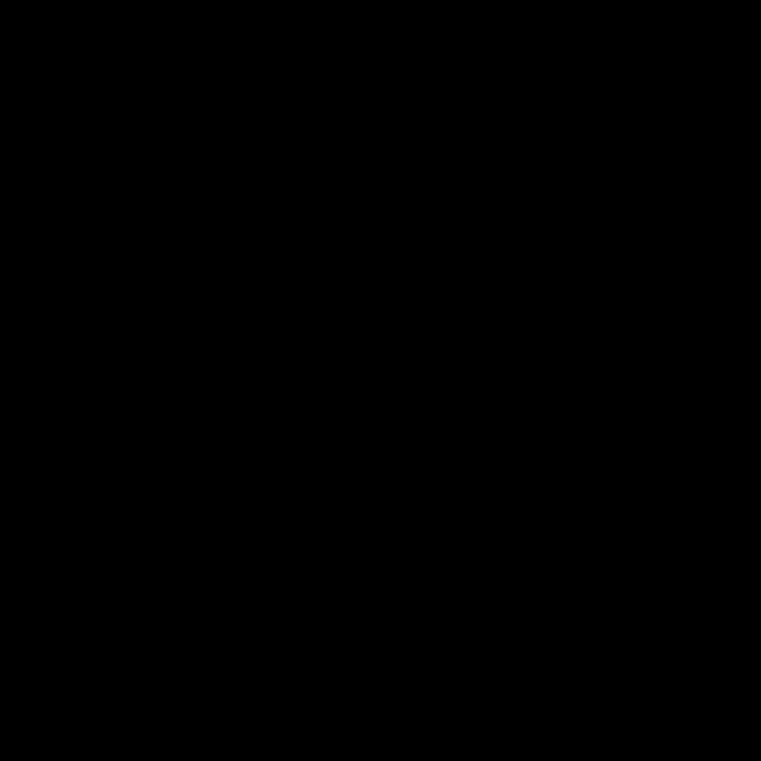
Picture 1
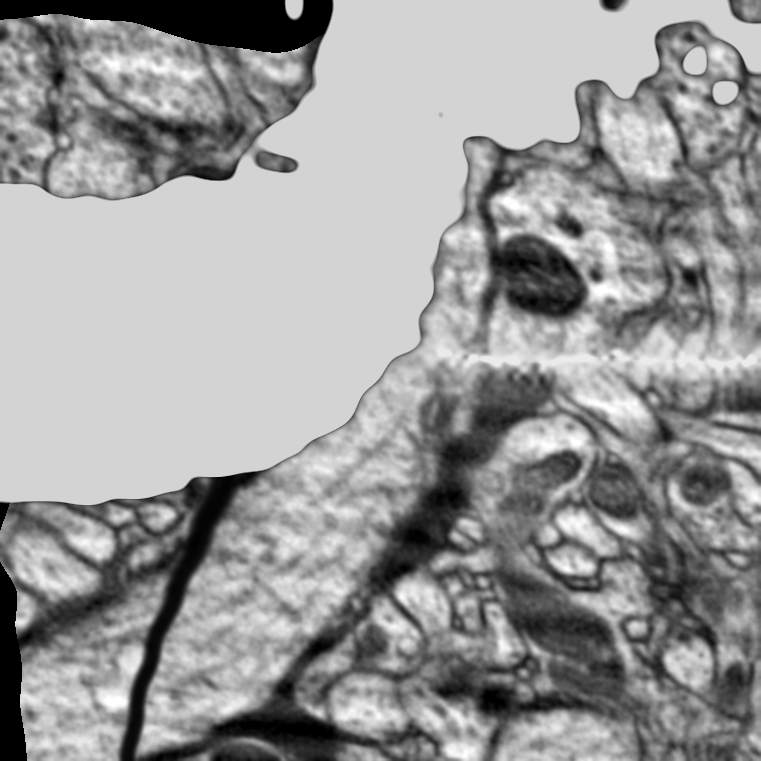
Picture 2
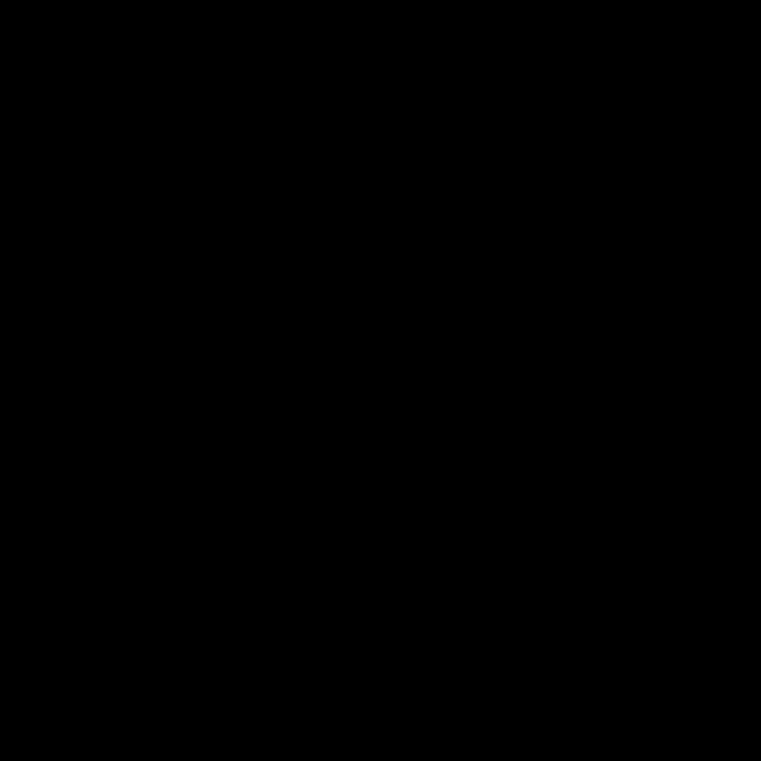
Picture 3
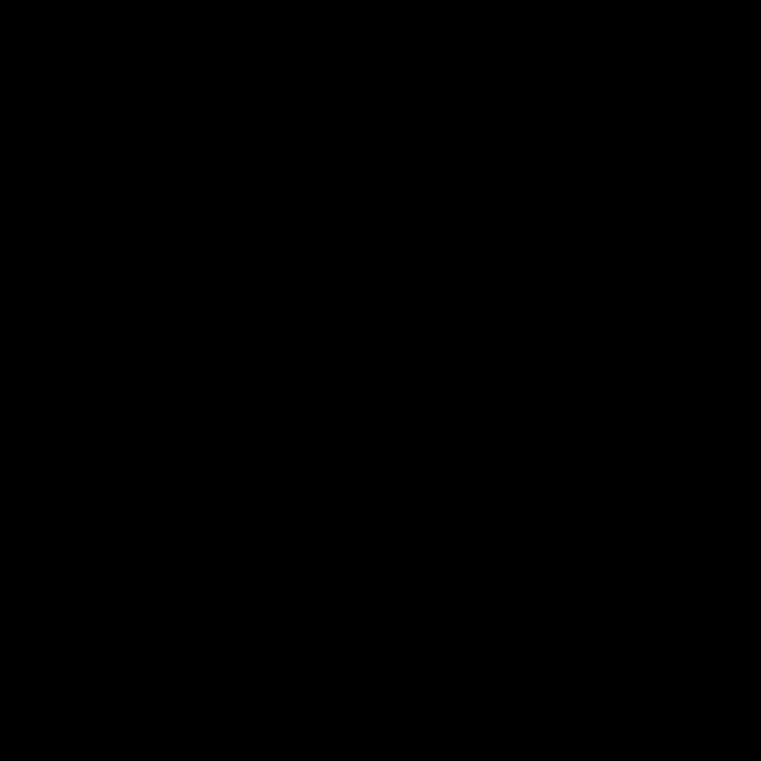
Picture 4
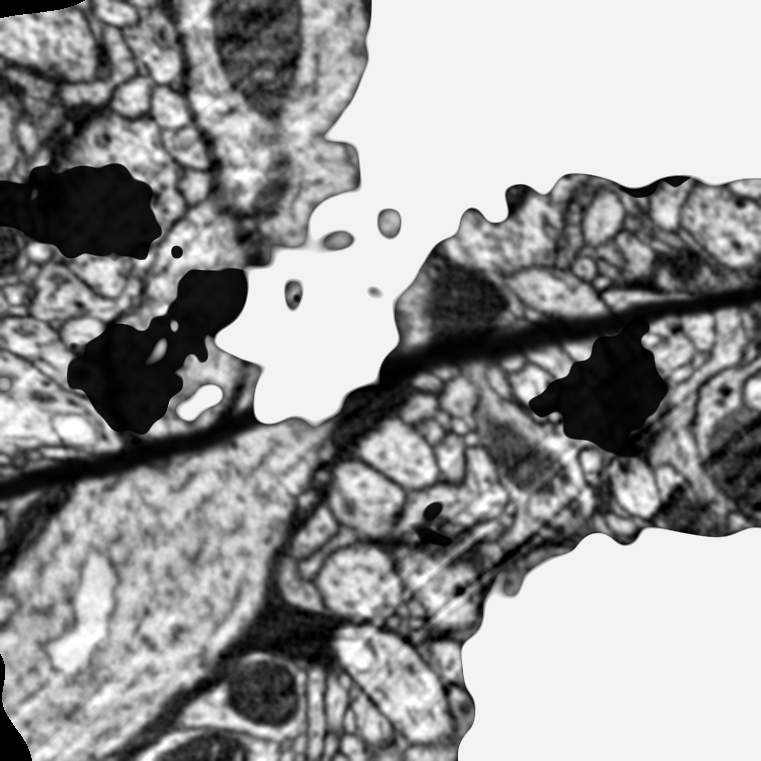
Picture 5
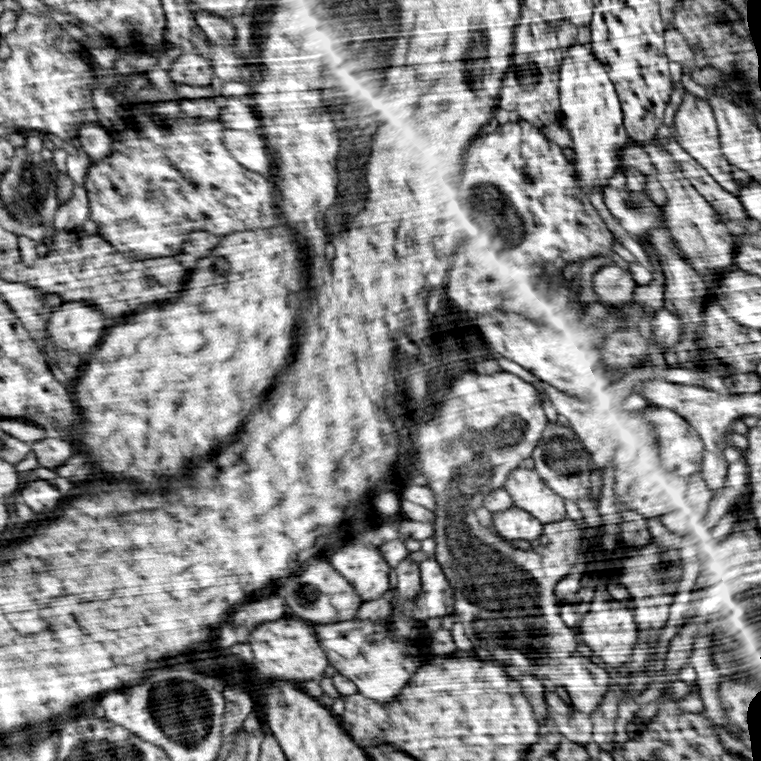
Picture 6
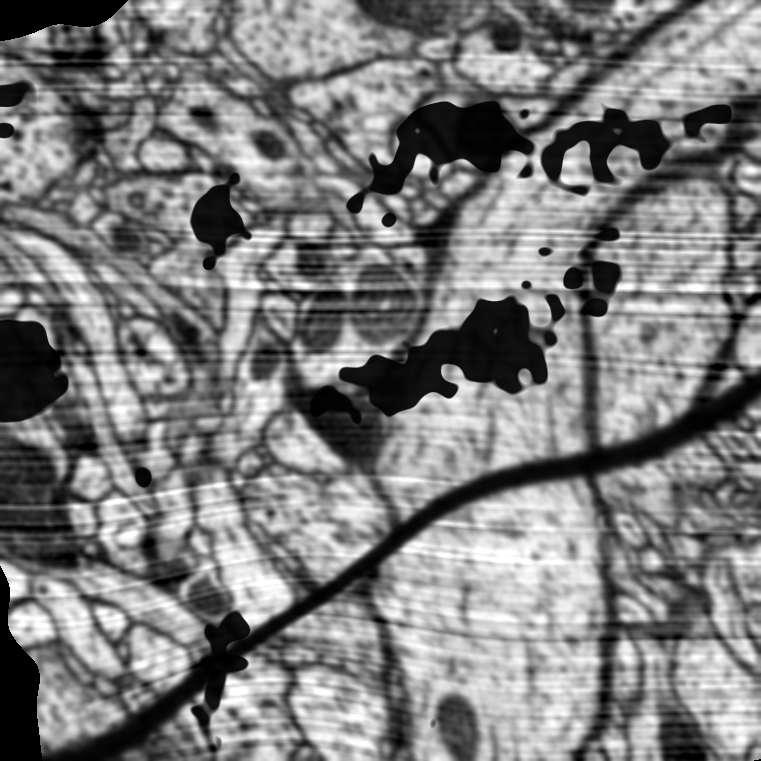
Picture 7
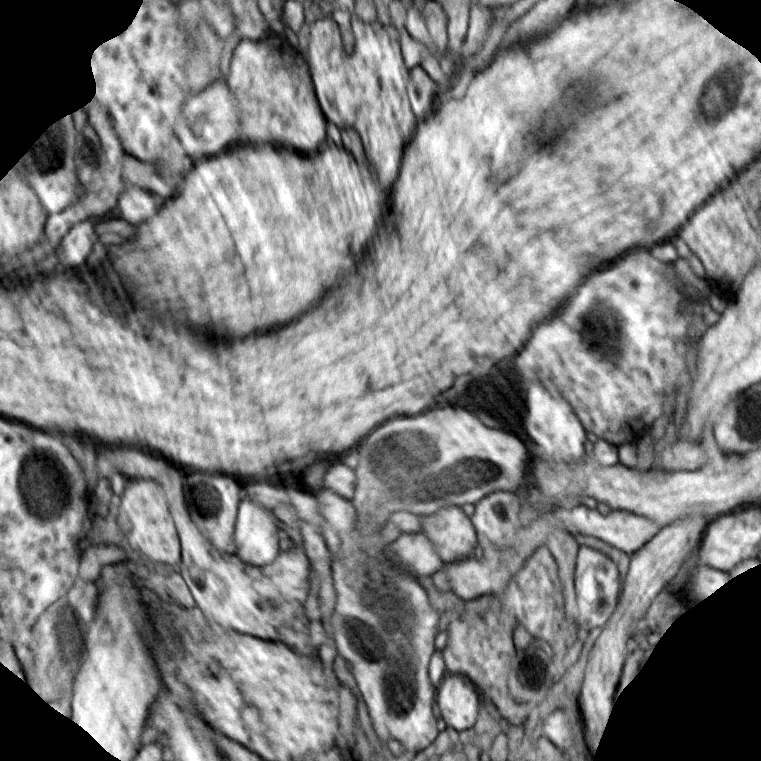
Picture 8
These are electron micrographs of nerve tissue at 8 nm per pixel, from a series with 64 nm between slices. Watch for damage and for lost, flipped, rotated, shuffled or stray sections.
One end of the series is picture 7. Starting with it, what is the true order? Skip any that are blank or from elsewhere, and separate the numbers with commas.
7, 8, 6, 2, 5

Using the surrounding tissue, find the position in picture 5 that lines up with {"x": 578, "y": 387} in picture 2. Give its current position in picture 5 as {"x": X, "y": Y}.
{"x": 533, "y": 293}

